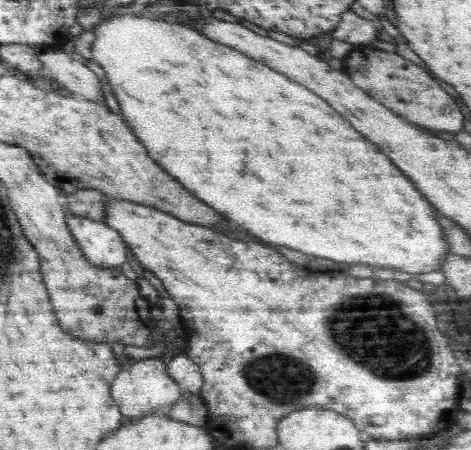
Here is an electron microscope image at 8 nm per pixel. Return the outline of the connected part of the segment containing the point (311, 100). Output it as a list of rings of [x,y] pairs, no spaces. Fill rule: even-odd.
[[[120,16],[120,18],[114,18],[114,20],[104,20],[100,22],[96,28],[94,28],[94,35],[96,42],[94,46],[91,46],[91,52],[94,52],[94,58],[96,62],[106,72],[107,82],[117,98],[117,102],[121,109],[121,116],[128,123],[130,129],[132,129],[132,134],[136,136],[136,139],[144,145],[144,148],[150,158],[156,161],[158,167],[162,167],[166,173],[168,173],[172,178],[176,179],[186,191],[190,191],[194,197],[200,199],[202,203],[208,204],[208,207],[214,208],[220,215],[223,215],[226,219],[232,220],[236,225],[244,228],[246,231],[250,232],[255,237],[258,237],[262,242],[269,245],[278,245],[283,247],[292,248],[294,250],[300,250],[304,254],[314,254],[316,257],[324,256],[328,260],[333,260],[334,262],[346,262],[346,264],[368,264],[368,266],[376,268],[386,268],[386,269],[396,269],[397,271],[402,271],[405,273],[420,275],[423,279],[426,277],[427,273],[441,271],[443,268],[444,258],[451,254],[449,245],[445,238],[445,233],[442,226],[439,225],[439,220],[437,220],[437,212],[433,207],[424,200],[424,196],[418,194],[418,190],[414,188],[414,183],[402,173],[402,171],[386,156],[380,149],[373,143],[370,142],[365,136],[362,136],[341,114],[338,114],[323,98],[320,98],[316,93],[312,92],[309,88],[290,80],[286,75],[266,66],[264,63],[260,63],[254,60],[244,53],[237,51],[235,48],[228,48],[224,44],[218,44],[202,34],[198,34],[196,30],[188,28],[188,26],[182,26],[182,24],[170,24],[170,22],[164,22],[164,20],[150,20],[150,18],[144,18],[144,16]]]

